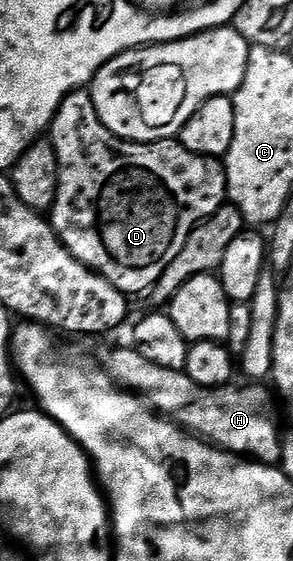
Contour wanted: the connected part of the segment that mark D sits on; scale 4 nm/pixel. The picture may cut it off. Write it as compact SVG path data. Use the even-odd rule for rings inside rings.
M84 89L72 91L62 101L58 113L52 119L50 142L58 153L58 169L60 170L58 193L50 212L50 222L56 230L56 236L62 241L62 245L66 249L70 249L74 258L82 261L82 265L98 272L106 281L110 281L110 285L114 285L114 289L118 289L123 295L129 297L140 295L143 291L144 294L151 292L158 281L158 277L162 277L162 273L166 273L166 265L170 265L174 261L174 257L178 257L178 253L182 253L182 245L186 245L186 237L190 237L192 230L203 219L209 219L218 208L225 206L228 198L226 173L223 162L219 158L190 153L190 149L186 149L176 139L163 139L157 143L131 143L114 133L110 133L110 129L106 129L106 125L102 125L102 121L98 117L98 109L94 109L91 94Z

